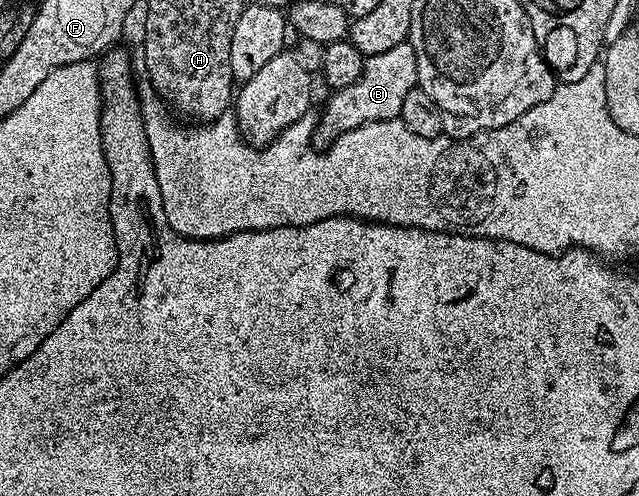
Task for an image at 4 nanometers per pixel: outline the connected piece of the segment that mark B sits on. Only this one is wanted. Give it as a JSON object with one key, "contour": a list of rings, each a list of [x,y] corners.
{"contour":[[[407,43],[365,58],[363,75],[359,75],[351,87],[334,89],[328,94],[329,102],[317,117],[316,140],[321,143],[331,142],[339,135],[369,121],[398,120],[403,111],[403,99],[407,99],[407,91],[415,88],[418,88],[415,51]]]}

